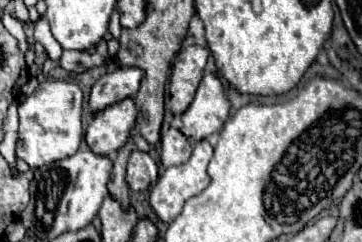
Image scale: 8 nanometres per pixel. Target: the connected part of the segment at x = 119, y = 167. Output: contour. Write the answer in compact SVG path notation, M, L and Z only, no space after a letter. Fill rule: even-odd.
M129 140L129 142L115 154L111 180L109 180L109 184L107 184L109 194L113 194L113 198L117 198L117 202L125 202L125 206L131 206L129 186L127 186L127 182L125 182L125 164L127 164L129 154L131 154L133 148L135 148L135 144L133 144L133 140Z

